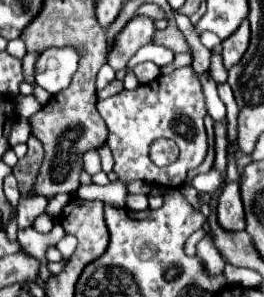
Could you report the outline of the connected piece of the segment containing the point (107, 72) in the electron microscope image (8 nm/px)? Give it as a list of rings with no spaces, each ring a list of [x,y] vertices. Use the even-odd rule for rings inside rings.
[[[104,65],[100,71],[98,71],[98,79],[96,79],[96,91],[102,91],[110,81],[114,79],[114,73],[112,73],[112,67]]]

